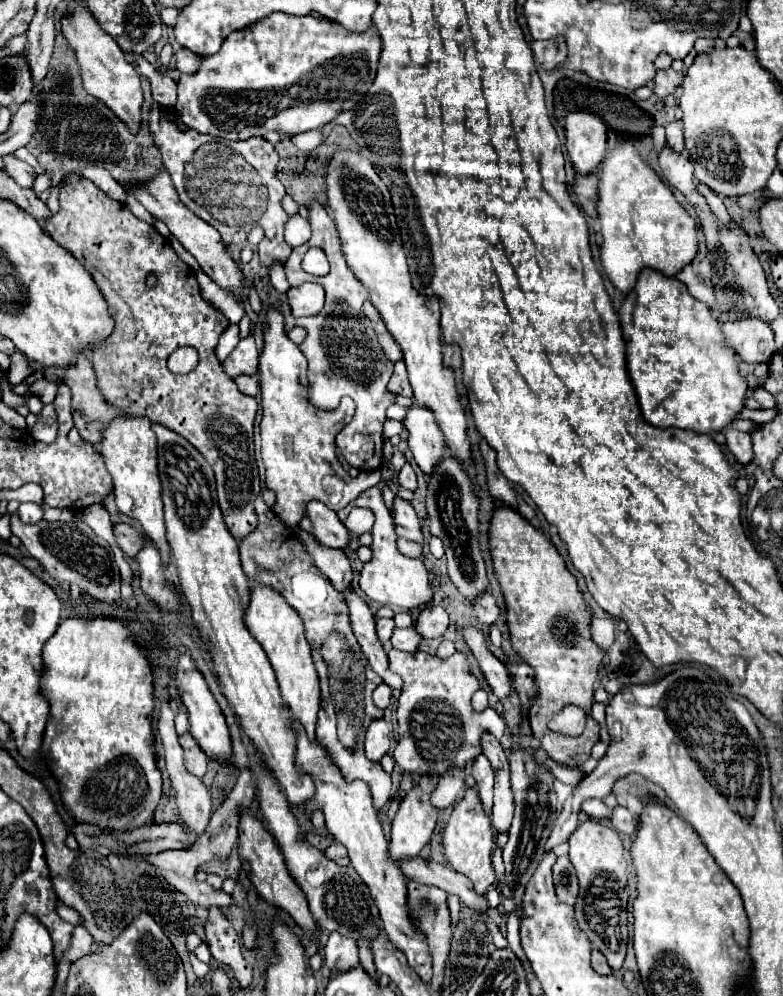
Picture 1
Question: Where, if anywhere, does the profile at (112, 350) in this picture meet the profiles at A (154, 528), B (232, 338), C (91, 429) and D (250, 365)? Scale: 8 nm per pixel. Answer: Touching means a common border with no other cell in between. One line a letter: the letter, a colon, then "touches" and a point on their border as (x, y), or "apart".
A: touches (136, 416)
B: touches (218, 341)
C: touches (98, 387)
D: touches (225, 372)

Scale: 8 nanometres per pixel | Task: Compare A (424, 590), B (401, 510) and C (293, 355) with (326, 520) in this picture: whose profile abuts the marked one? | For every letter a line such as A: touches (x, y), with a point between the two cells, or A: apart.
A: touches (338, 517)
B: apart
C: touches (319, 501)

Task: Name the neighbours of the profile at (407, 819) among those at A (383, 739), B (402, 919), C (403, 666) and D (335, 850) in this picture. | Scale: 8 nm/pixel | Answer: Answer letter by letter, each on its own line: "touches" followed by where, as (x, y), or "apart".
A: apart
B: touches (389, 856)
C: touches (427, 773)
D: apart

